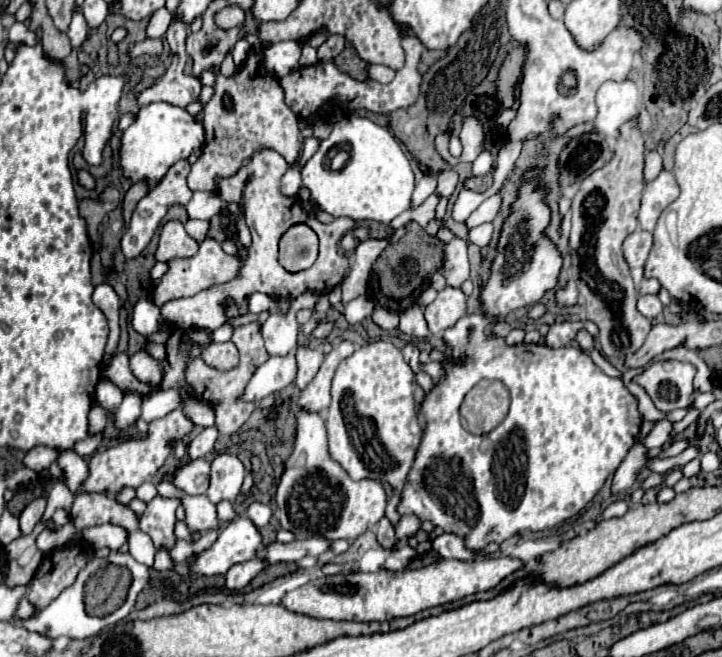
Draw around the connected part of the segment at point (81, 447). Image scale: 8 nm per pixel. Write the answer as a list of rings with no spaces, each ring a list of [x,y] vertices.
[[[98,434],[98,436],[94,436],[94,438],[84,438],[84,440],[80,440],[76,446],[74,446],[74,452],[78,454],[78,456],[82,456],[82,458],[86,458],[86,456],[90,456],[90,454],[94,454],[94,450],[96,450],[96,446],[100,444],[100,440],[102,440],[102,436]]]

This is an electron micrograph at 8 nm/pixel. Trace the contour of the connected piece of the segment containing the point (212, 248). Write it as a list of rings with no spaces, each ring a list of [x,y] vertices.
[[[204,238],[198,246],[198,252],[190,258],[172,258],[168,262],[168,270],[162,276],[160,284],[154,290],[154,304],[162,306],[174,298],[186,298],[194,296],[210,286],[230,282],[240,270],[240,260],[238,258],[226,258],[226,252],[222,252],[222,246],[214,238]]]

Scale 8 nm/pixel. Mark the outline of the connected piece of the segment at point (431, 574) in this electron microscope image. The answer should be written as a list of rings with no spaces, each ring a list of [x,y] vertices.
[[[510,556],[486,558],[486,560],[438,560],[430,566],[404,572],[378,570],[374,574],[356,572],[356,574],[336,574],[322,580],[312,580],[306,586],[288,592],[282,604],[288,610],[306,614],[312,618],[330,618],[330,620],[350,620],[350,622],[384,622],[392,618],[414,616],[426,608],[442,606],[446,602],[462,600],[470,594],[496,588],[512,572],[522,570],[524,562]]]

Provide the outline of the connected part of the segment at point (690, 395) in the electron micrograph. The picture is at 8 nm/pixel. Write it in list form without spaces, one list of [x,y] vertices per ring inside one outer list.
[[[666,360],[650,366],[644,374],[636,376],[634,382],[648,392],[658,410],[670,412],[674,408],[688,408],[694,404],[694,374],[696,368],[692,364]]]

